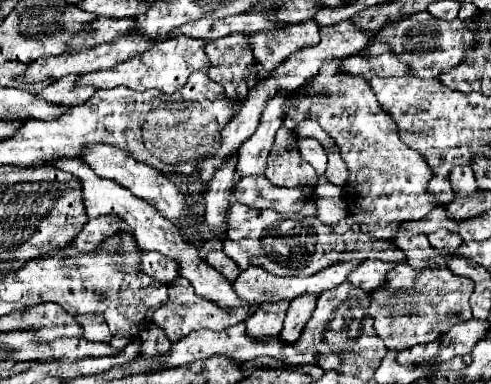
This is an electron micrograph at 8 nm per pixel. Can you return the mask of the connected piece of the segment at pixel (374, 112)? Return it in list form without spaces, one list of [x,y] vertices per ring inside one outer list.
[[[334,61],[322,65],[318,77],[310,81],[310,89],[314,89],[314,97],[298,101],[286,115],[284,125],[292,129],[298,121],[310,117],[336,141],[340,157],[350,171],[344,185],[350,215],[364,217],[356,219],[360,231],[368,237],[392,239],[400,223],[426,217],[434,209],[434,201],[426,197],[426,181],[430,181],[432,171],[418,151],[400,141],[394,119],[382,109],[370,85],[360,77],[342,77],[338,61]]]

